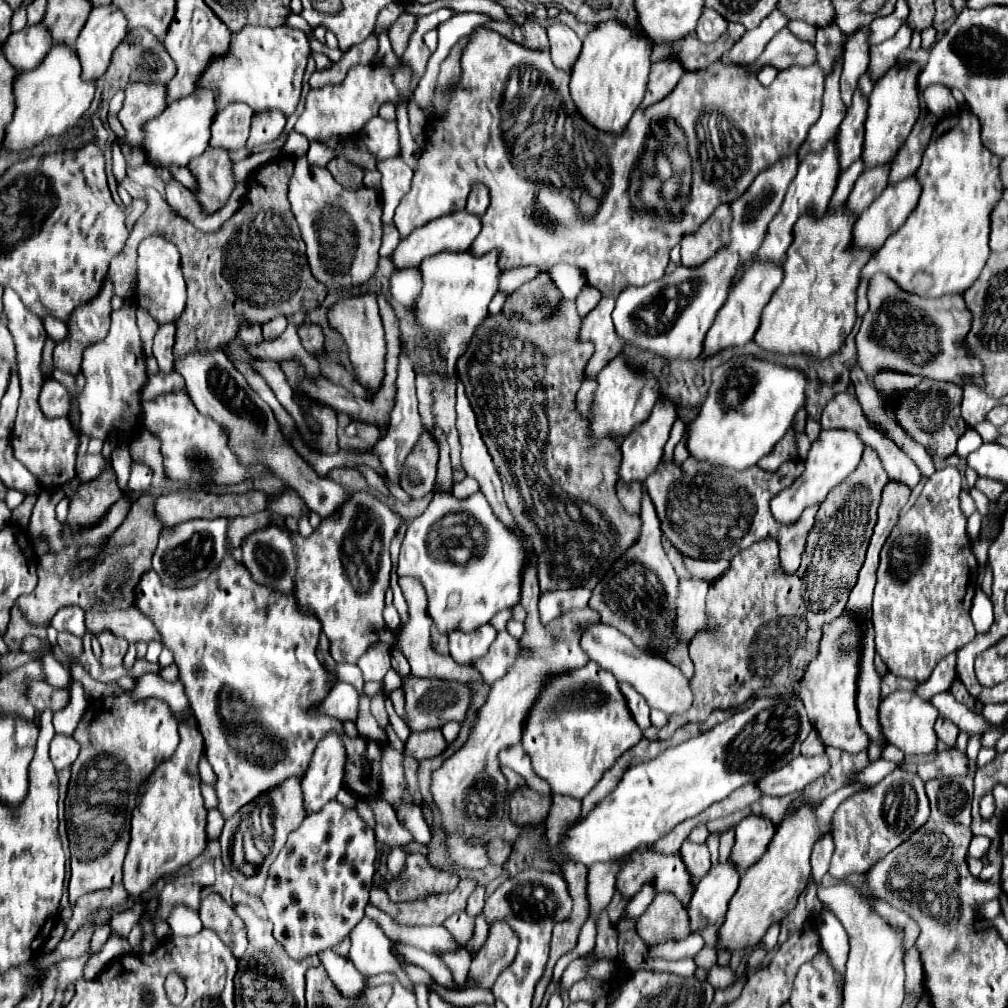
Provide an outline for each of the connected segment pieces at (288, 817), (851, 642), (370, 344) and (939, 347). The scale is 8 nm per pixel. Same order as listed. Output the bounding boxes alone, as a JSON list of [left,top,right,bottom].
[[259,775,307,871],[801,613,869,753],[329,293,385,395],[857,273,985,387]]

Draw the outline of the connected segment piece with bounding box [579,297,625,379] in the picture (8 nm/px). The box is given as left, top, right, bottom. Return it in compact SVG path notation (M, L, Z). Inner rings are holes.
M603 297L597 307L583 319L579 339L581 341L591 341L595 345L593 357L587 361L581 379L595 377L611 359L615 359L621 349L623 349L623 339L615 333L613 321L611 321L611 311L615 307L615 299Z

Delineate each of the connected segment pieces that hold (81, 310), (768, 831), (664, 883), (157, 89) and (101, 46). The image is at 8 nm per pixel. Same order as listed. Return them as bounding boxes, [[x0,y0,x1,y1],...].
[[55,279,114,373],[729,815,775,871],[617,847,693,905],[119,83,165,147],[75,5,127,81]]

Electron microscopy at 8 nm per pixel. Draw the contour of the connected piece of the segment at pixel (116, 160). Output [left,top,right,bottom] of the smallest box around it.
[111,139,125,183]

